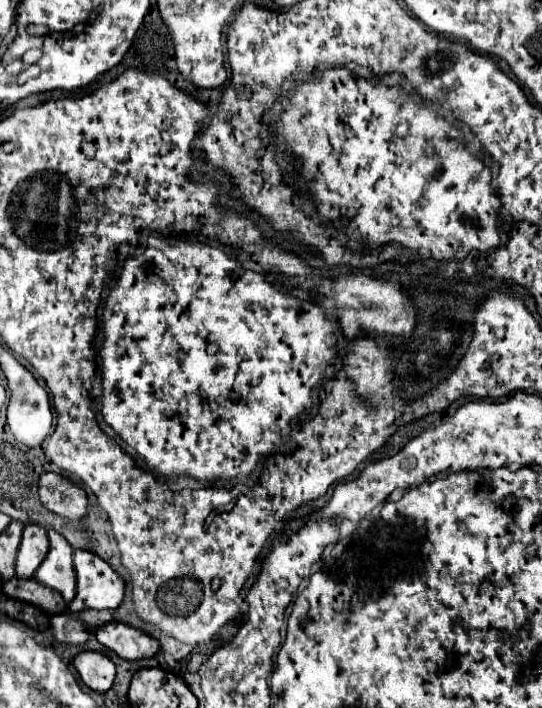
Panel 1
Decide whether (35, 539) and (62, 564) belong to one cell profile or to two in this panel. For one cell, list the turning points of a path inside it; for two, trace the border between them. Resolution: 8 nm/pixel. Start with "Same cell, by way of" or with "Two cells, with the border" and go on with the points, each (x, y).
Two cells, with the border (34, 577), (36, 570), (42, 565), (42, 562), (44, 562), (46, 556), (48, 555), (49, 540), (47, 535), (47, 529)

